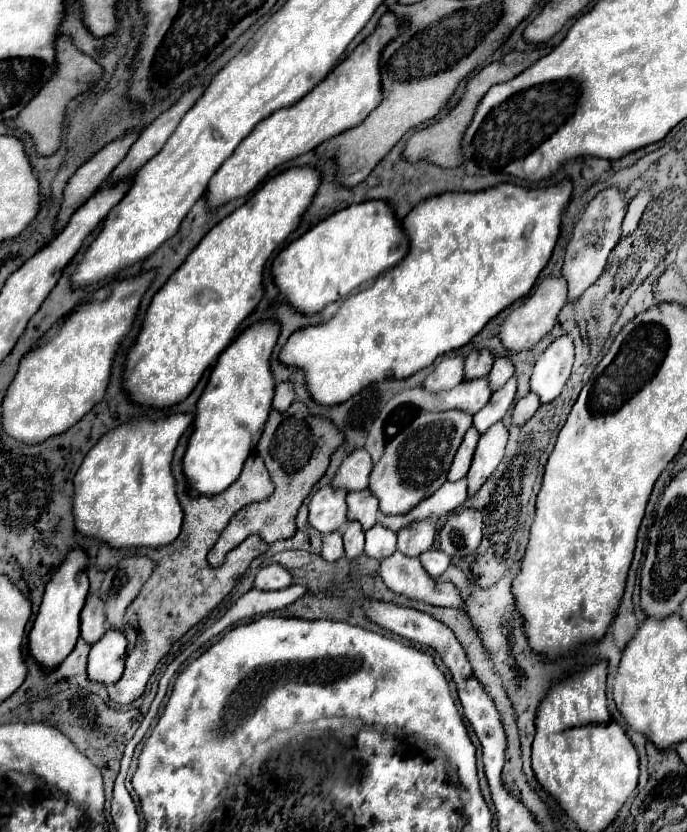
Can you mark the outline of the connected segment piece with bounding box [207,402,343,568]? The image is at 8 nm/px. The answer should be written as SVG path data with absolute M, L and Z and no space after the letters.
M293 402L281 414L273 410L265 422L261 440L257 444L257 454L263 458L263 462L271 474L271 480L275 484L275 492L261 502L255 502L255 504L241 508L231 518L229 526L221 532L217 544L207 554L209 564L213 568L221 566L225 560L225 554L229 550L233 550L235 546L239 546L251 534L261 536L269 544L277 542L277 540L291 538L297 530L295 516L297 516L299 506L309 496L311 488L325 474L325 470L329 466L329 458L341 442L343 442L343 434L329 420L311 416L309 410L305 408L305 404L301 404L301 402Z

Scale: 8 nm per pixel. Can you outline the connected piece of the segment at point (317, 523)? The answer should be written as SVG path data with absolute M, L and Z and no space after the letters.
M323 486L309 502L309 524L321 534L339 530L347 522L347 492L343 488Z

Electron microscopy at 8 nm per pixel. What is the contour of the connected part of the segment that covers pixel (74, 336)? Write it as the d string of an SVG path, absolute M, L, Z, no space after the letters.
M153 272L139 274L123 282L111 282L91 292L85 304L81 304L73 314L65 318L55 338L51 338L43 346L35 346L23 356L19 370L3 398L3 432L5 434L11 434L11 438L15 438L17 442L45 442L47 438L55 434L63 434L71 426L75 426L75 422L79 422L103 398L107 382L109 382L109 374L111 374L113 356L119 348L121 338L131 330L139 302L145 290L149 288L153 276L155 276Z

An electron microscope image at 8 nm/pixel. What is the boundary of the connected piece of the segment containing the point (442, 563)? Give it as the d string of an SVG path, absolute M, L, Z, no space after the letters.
M427 550L427 552L423 552L419 558L421 558L423 568L425 568L433 578L437 578L439 574L443 574L443 572L447 570L447 566L451 564L451 556L443 554L441 550Z

